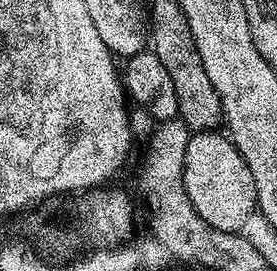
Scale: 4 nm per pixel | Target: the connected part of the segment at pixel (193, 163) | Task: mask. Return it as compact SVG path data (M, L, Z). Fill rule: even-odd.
M217 130L196 131L188 137L183 187L197 214L218 231L240 233L258 207L256 181L249 166L230 137Z

